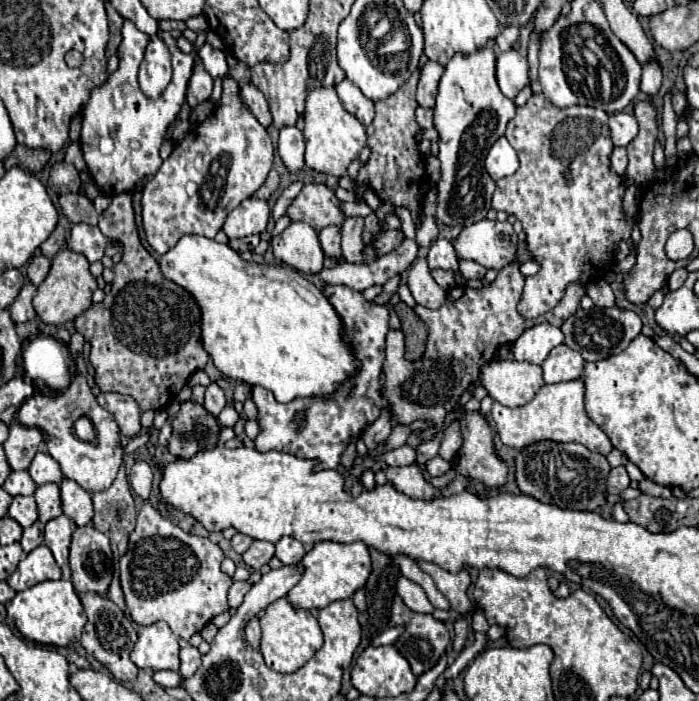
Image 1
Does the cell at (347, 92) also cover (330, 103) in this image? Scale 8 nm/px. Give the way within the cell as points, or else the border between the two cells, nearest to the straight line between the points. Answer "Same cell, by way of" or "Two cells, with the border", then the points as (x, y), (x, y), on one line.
Two cells, with the border (334, 87), (342, 106), (367, 127)

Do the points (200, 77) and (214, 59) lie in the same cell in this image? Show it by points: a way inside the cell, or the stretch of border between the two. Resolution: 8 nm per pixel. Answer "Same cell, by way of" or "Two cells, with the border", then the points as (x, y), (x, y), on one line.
Two cells, with the border (206, 43), (200, 50), (199, 55), (202, 59), (202, 62), (204, 63), (205, 69), (208, 71), (208, 74), (212, 76), (213, 79)

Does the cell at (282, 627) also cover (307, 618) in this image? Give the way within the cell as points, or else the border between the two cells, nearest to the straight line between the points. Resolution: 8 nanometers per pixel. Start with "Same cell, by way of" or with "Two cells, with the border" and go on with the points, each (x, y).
Same cell, by way of (294, 619)

